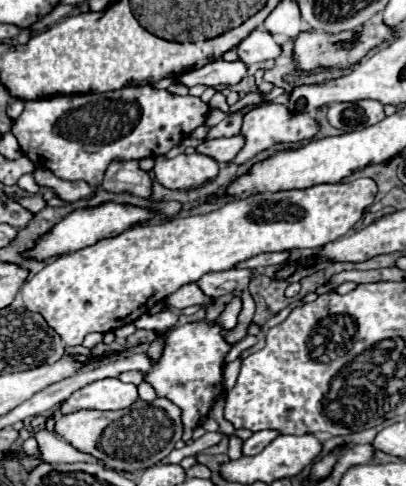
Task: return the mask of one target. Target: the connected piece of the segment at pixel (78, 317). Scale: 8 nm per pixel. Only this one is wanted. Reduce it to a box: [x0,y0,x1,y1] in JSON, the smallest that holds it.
[22,178,376,346]

